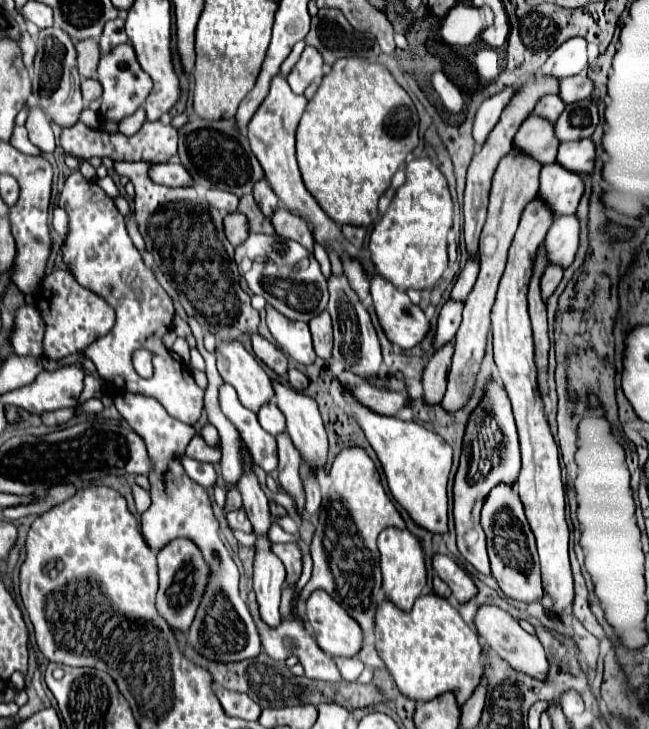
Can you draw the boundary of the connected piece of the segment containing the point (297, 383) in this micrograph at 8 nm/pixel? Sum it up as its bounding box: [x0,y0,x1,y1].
[289,368,309,392]

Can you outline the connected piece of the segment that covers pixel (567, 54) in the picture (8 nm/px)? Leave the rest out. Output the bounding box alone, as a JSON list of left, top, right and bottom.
[537,38,587,80]

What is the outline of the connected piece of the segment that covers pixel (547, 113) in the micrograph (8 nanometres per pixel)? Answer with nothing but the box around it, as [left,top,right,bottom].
[529,94,565,122]

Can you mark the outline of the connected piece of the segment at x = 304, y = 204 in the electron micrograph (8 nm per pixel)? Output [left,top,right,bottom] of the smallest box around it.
[249,76,343,256]

